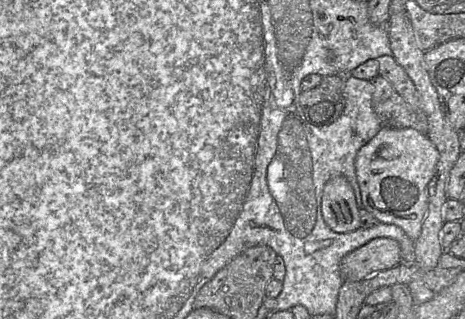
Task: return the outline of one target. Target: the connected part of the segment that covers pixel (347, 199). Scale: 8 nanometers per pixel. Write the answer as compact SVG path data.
M334 176L326 183L322 194L321 212L324 221L333 231L347 233L359 229L360 208L345 177Z

